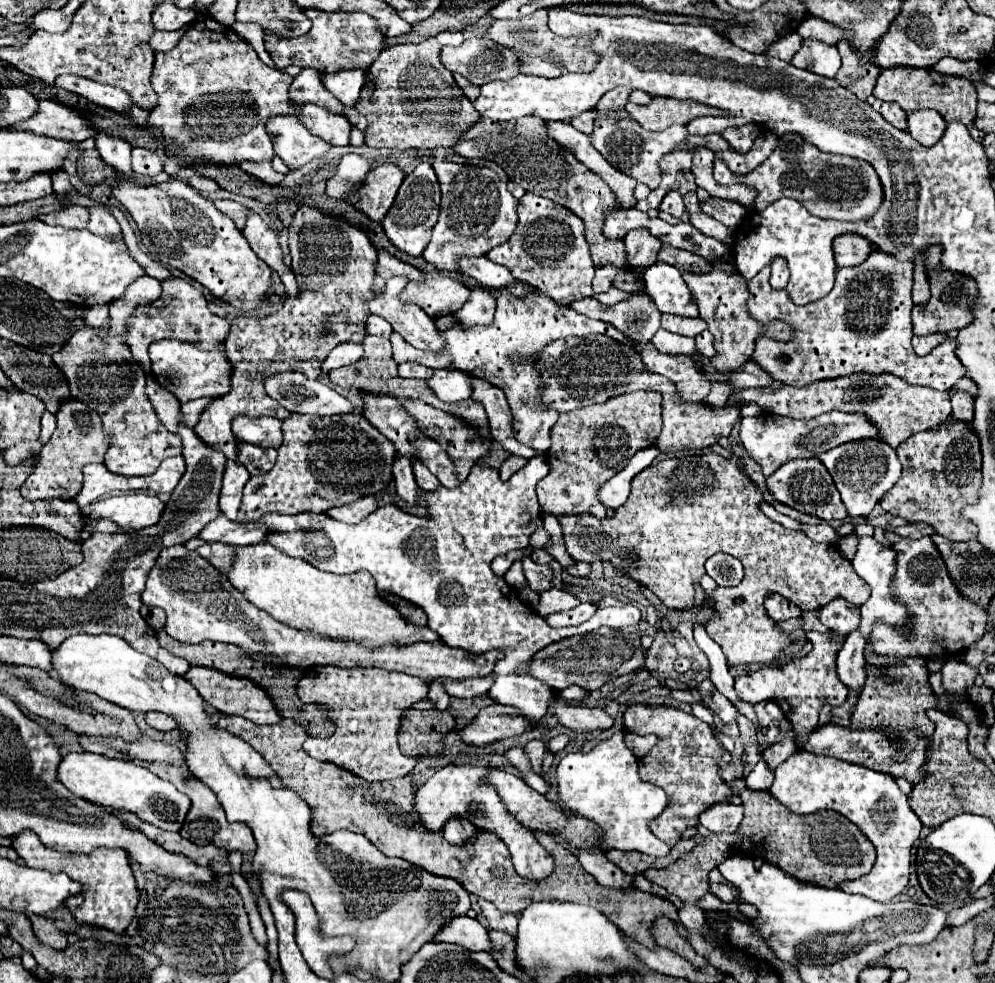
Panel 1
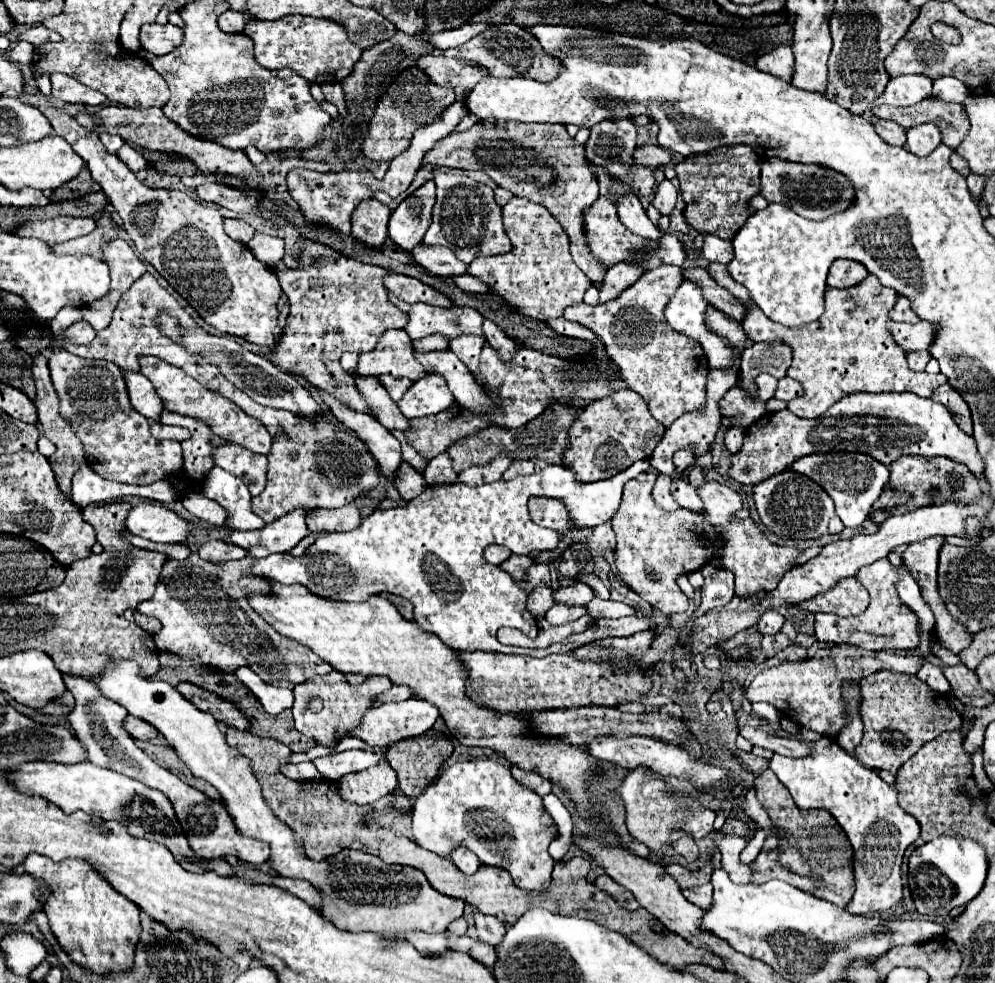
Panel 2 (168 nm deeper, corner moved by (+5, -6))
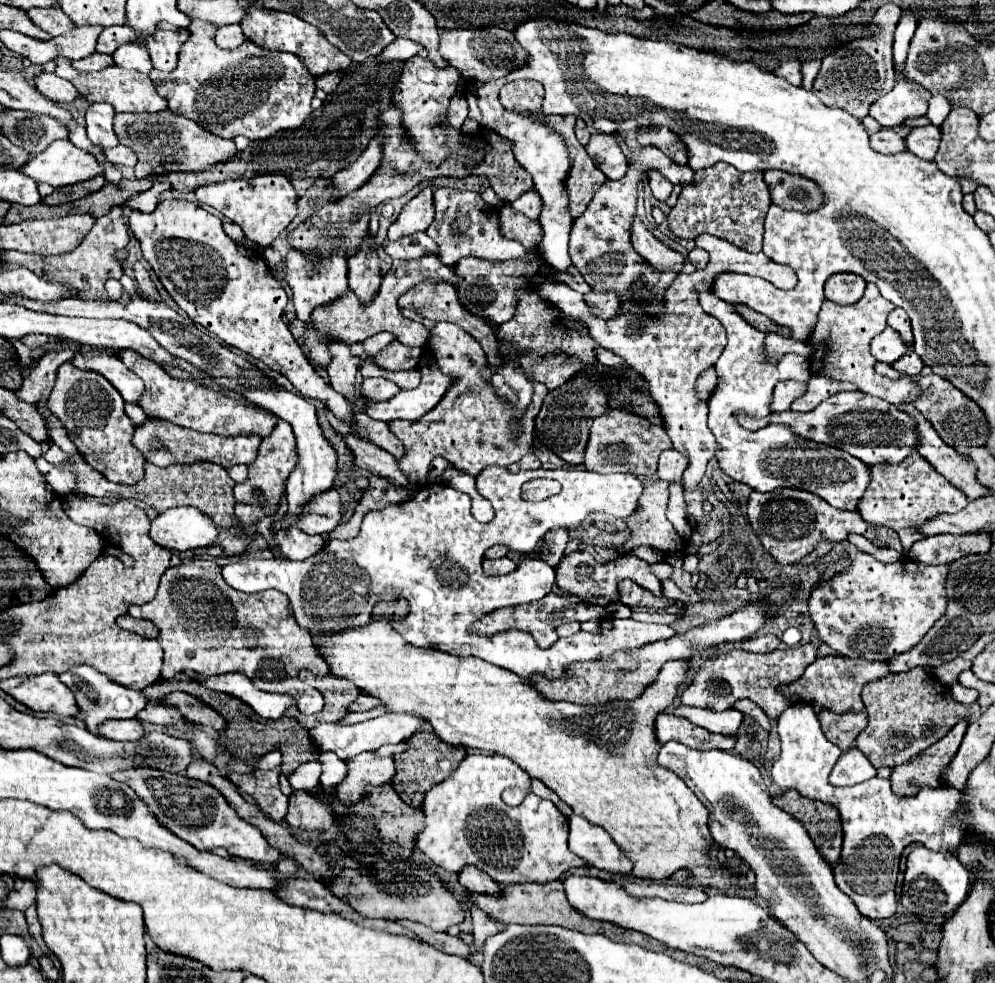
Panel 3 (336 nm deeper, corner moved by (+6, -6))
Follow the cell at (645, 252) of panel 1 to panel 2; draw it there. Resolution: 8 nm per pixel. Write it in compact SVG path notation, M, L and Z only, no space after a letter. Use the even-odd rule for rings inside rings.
M624 261L616 263L608 269L608 275L602 281L602 293L600 293L600 303L616 299L624 289L628 289L640 275L644 273L644 267L636 261Z

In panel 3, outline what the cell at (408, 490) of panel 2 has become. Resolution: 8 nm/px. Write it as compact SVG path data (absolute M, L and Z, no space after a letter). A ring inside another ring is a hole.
M351 433L343 435L347 447L351 449L353 457L355 457L355 465L359 469L365 469L373 475L383 475L387 479L393 479L395 485L403 487L407 485L407 477L395 467L395 457L387 451L383 451L381 447L375 447L371 441L365 441L365 439L359 439L359 437L353 437Z

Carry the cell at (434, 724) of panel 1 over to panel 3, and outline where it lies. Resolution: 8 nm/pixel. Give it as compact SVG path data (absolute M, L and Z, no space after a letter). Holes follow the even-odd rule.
M417 731L411 737L409 745L411 745L409 751L395 755L395 769L397 771L391 779L391 785L405 803L409 803L411 807L421 807L423 799L425 799L425 793L433 785L447 779L447 775L451 775L451 771L455 771L455 767L467 757L467 753L465 753L463 747L447 745L435 733L427 733L427 731Z

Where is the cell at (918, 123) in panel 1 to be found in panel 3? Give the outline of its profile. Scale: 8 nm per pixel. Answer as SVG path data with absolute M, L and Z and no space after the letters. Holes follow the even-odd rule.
M931 123L925 127L911 129L911 133L905 139L907 149L925 161L931 161L935 157L937 149L939 149L939 141L941 141L941 131L939 131L939 127L931 125Z

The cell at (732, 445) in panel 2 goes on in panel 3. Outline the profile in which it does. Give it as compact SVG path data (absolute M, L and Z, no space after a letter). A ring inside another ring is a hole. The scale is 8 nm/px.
M707 233L699 235L695 239L695 245L708 251L709 265L703 271L695 271L691 275L679 273L673 285L667 289L665 313L655 319L643 319L643 315L639 317L639 315L627 315L625 311L619 311L619 315L611 319L611 323L603 323L603 319L595 319L595 315L591 315L591 309L585 305L583 295L573 291L571 287L545 279L537 289L537 293L545 301L559 307L565 315L583 319L583 323L587 323L591 331L591 337L601 347L623 357L627 365L635 369L649 383L651 389L649 395L661 409L661 417L665 421L665 429L673 441L673 447L689 459L687 469L683 473L685 491L695 491L699 487L709 459L719 450L715 437L707 427L707 403L699 403L699 399L695 399L695 381L703 369L715 365L715 361L719 359L719 355L727 345L725 327L717 319L701 311L699 293L711 291L715 277L725 271L763 277L781 289L793 289L797 283L797 275L791 267L771 263L771 259L767 259L763 253L747 253Z

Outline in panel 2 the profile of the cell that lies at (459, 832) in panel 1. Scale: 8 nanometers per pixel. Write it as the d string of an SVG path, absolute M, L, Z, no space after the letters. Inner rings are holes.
M456 845L454 849L452 849L452 855L448 855L452 861L454 861L454 865L460 869L460 871L464 871L466 875L470 875L470 873L474 873L478 867L480 867L480 861L476 859L476 855L468 849L468 847L464 847L464 845Z

